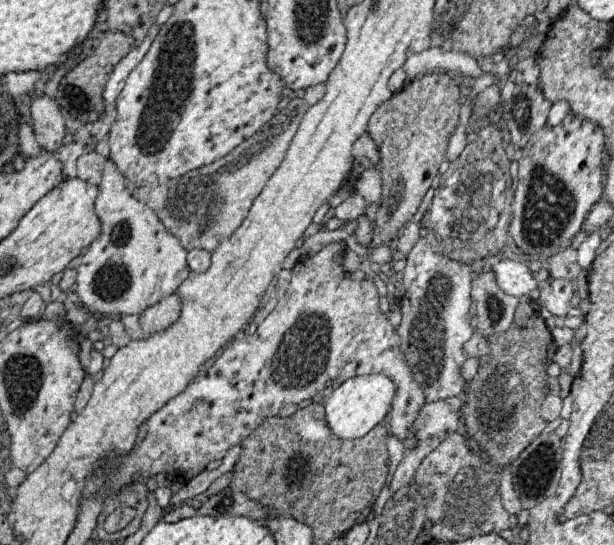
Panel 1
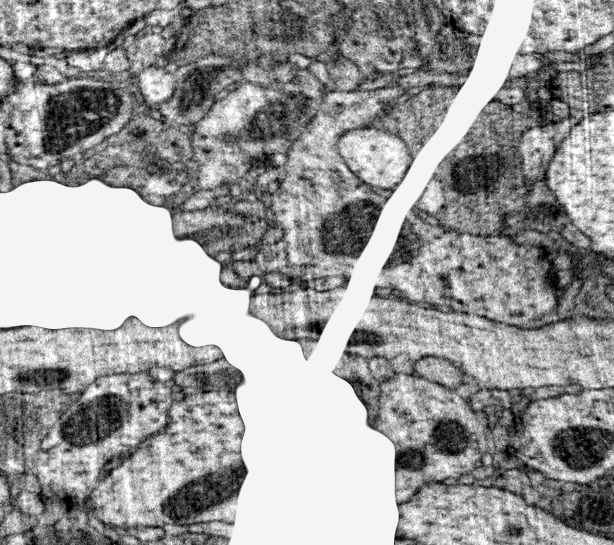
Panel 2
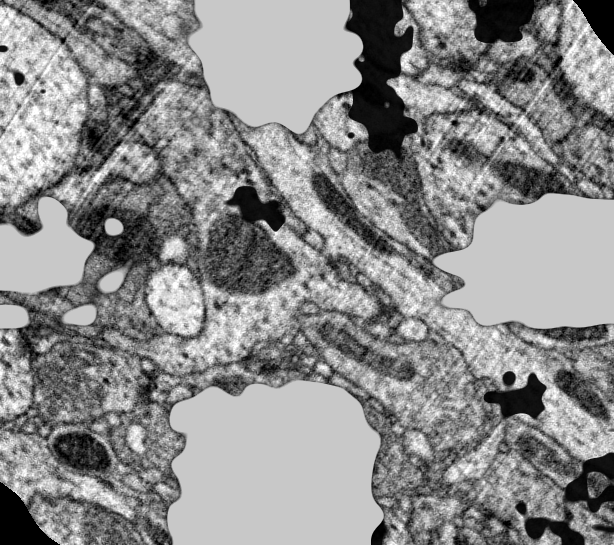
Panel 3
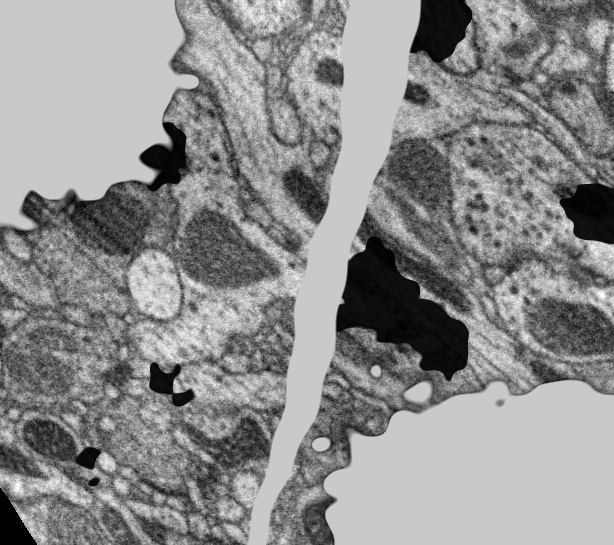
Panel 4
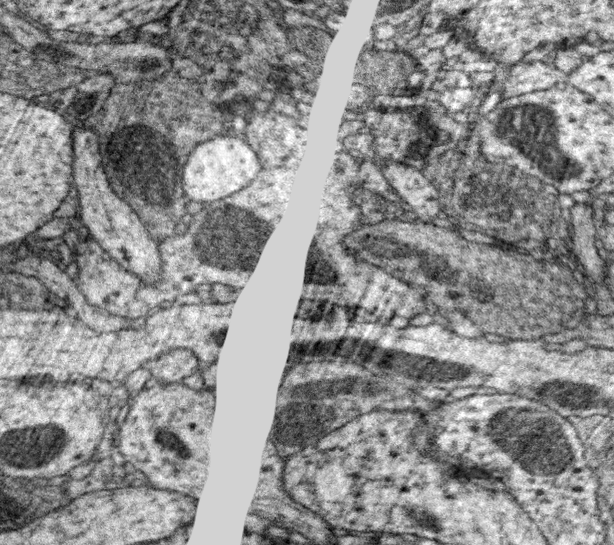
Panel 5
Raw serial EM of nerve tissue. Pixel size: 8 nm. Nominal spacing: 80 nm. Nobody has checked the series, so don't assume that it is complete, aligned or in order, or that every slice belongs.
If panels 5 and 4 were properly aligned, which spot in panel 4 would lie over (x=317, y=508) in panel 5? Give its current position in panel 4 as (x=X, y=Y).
(x=515, y=132)

